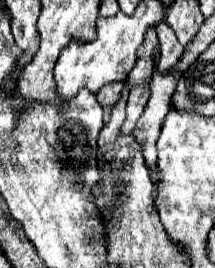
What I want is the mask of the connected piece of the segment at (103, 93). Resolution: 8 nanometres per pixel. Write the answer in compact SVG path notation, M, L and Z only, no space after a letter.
M123 81L119 83L109 83L105 87L101 87L97 91L97 103L103 107L103 121L107 123L109 121L109 115L111 115L111 109L117 105L117 101L121 99L121 93L123 93Z

